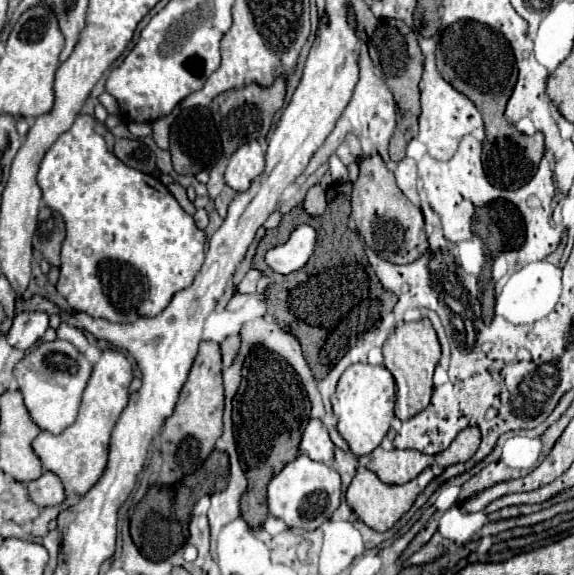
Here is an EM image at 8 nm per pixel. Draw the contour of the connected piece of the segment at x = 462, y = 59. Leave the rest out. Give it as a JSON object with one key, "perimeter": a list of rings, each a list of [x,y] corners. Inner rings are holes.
{"perimeter":[[[461,20],[441,32],[441,42],[435,56],[441,76],[455,90],[465,94],[483,114],[487,132],[483,142],[483,168],[489,182],[505,190],[515,190],[515,180],[521,186],[527,184],[535,176],[543,158],[545,140],[541,132],[527,136],[517,132],[515,126],[505,120],[505,104],[517,82],[517,66],[509,42],[503,38],[503,34],[481,22]]]}

